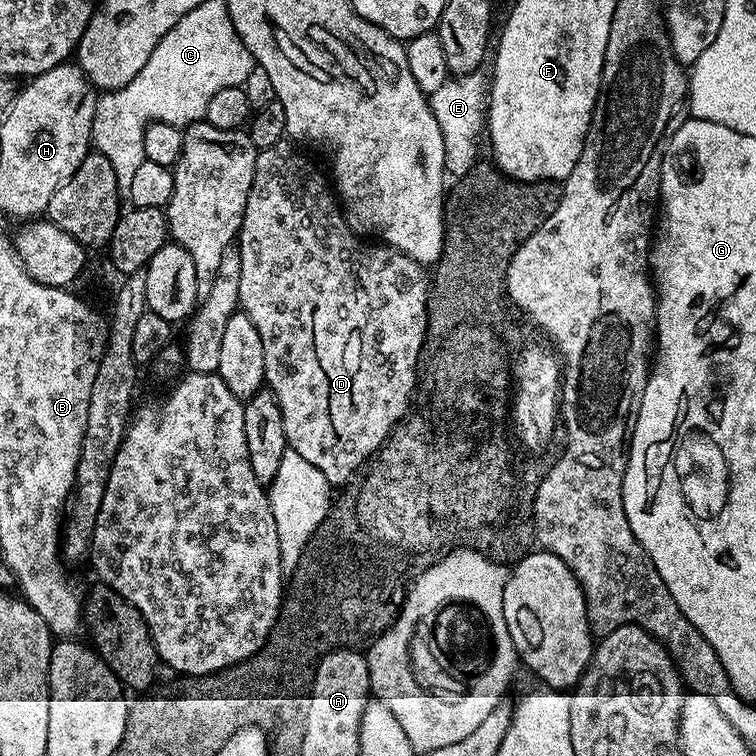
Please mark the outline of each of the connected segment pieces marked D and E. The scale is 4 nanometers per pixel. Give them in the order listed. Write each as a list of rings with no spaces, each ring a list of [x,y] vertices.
[[[281,142],[269,148],[261,148],[256,154],[254,182],[246,198],[246,210],[238,237],[242,258],[242,282],[238,285],[240,308],[248,315],[250,322],[254,322],[258,338],[262,338],[262,350],[266,354],[264,367],[266,387],[272,391],[274,398],[278,398],[278,406],[282,410],[282,426],[286,430],[289,449],[302,454],[302,458],[306,458],[310,466],[318,466],[318,470],[322,470],[329,485],[344,486],[351,481],[348,479],[352,475],[355,477],[365,467],[369,457],[378,452],[381,436],[384,436],[392,419],[396,419],[403,411],[408,389],[416,382],[420,351],[424,349],[424,338],[428,334],[430,276],[425,265],[402,254],[397,248],[390,248],[379,242],[369,242],[353,232],[352,227],[344,221],[344,212],[335,191],[330,187],[329,177],[325,173],[323,176],[302,153],[295,152],[291,146],[293,147],[291,143]]]
[[[483,71],[451,77],[438,90],[429,93],[429,104],[442,131],[444,169],[454,178],[465,176],[478,162],[478,138],[483,135],[490,84]]]

